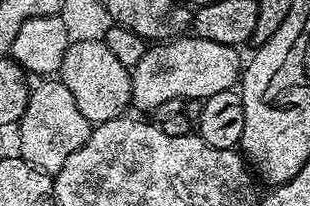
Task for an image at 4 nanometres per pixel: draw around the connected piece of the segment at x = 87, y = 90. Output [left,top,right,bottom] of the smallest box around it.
[59,40,133,123]

